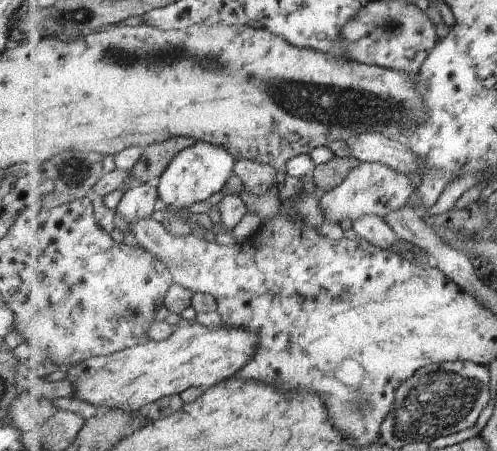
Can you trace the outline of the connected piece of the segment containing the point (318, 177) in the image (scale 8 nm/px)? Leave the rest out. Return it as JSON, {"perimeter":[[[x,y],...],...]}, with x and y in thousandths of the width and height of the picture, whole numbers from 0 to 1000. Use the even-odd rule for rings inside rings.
{"perimeter":[[[700,344],[698,348],[674,348],[660,361],[640,366],[626,384],[630,406],[654,426],[678,417],[728,359]]]}

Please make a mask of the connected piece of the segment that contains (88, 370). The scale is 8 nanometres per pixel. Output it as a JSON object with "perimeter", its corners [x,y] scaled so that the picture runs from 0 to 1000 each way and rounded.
{"perimeter":[[[384,710],[372,723],[352,727],[350,738],[336,754],[284,758],[280,765],[256,769],[249,778],[219,789],[181,794],[139,814],[123,838],[143,849],[149,882],[171,894],[191,902],[209,900],[219,911],[252,907],[264,914],[286,914],[300,896],[308,896],[312,887],[328,878],[362,876],[384,858],[404,858],[414,865],[465,838],[497,807],[521,763],[523,752],[507,734],[467,729],[449,718],[410,723]]]}

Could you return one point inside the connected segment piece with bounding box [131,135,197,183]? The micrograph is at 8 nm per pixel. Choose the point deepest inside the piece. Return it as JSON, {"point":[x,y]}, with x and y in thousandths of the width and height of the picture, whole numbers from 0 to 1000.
{"point":[312,353]}

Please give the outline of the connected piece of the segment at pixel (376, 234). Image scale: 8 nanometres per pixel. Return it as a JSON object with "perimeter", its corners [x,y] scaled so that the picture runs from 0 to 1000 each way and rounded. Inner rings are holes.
{"perimeter":[[[734,477],[718,486],[710,492],[708,508],[716,523],[775,554],[795,545],[805,528],[793,506],[763,477]]]}

